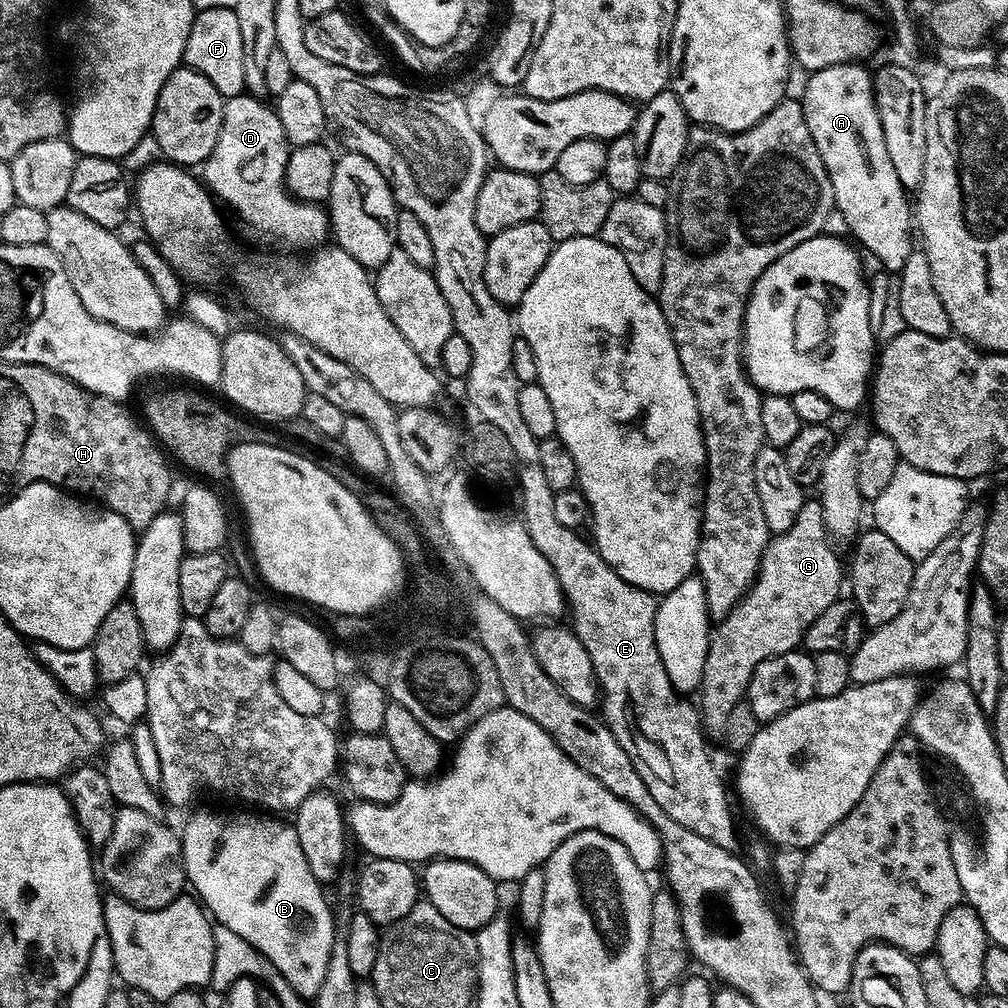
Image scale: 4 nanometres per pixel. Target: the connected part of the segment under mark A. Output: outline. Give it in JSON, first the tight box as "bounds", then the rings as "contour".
{"bounds":[802,62,914,274],"contour":[[[853,62],[811,73],[807,77],[808,85],[804,88],[802,103],[806,126],[810,126],[810,138],[814,138],[818,154],[822,154],[822,162],[834,190],[835,211],[846,218],[851,239],[865,253],[868,251],[885,268],[881,268],[885,273],[899,274],[902,266],[906,266],[906,258],[910,258],[914,250],[914,212],[910,207],[909,193],[902,182],[898,182],[898,173],[894,171],[890,157],[886,155],[886,138],[882,134],[882,122],[876,109],[876,94],[872,89],[873,73],[867,72],[864,67],[863,63]]]}

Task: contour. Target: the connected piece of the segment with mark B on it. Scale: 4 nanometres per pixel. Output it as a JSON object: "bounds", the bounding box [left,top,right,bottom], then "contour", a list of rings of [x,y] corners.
{"bounds":[180,812,338,1002],"contour":[[[220,812],[194,813],[185,822],[184,832],[182,831],[182,839],[180,841],[180,849],[184,855],[184,875],[190,888],[193,888],[191,891],[195,893],[209,917],[217,925],[238,934],[239,938],[244,939],[253,950],[259,952],[267,963],[273,964],[279,970],[282,978],[286,978],[286,982],[290,982],[290,986],[294,986],[294,990],[298,990],[301,998],[312,1002],[315,1001],[318,992],[322,990],[322,982],[326,979],[326,966],[330,962],[330,954],[332,953],[334,942],[338,939],[336,920],[332,917],[332,908],[328,905],[327,898],[324,897],[325,889],[322,887],[320,881],[314,878],[314,874],[310,874],[310,866],[306,866],[306,854],[302,854],[302,842],[298,842],[298,834],[295,827],[291,823],[283,824],[280,821],[283,819],[273,818],[268,814],[256,815],[260,816],[251,816],[248,812],[240,812],[236,816],[236,820],[231,820],[230,817],[223,816]]]}

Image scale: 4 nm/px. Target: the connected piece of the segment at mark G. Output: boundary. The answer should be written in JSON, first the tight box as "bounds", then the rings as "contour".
{"bounds":[698,499,841,737],"contour":[[[805,499],[802,510],[798,510],[798,518],[790,530],[773,535],[760,559],[760,568],[756,571],[756,580],[748,592],[726,614],[724,620],[719,621],[711,629],[709,636],[709,650],[706,654],[705,670],[702,673],[701,684],[698,689],[698,711],[702,727],[709,737],[727,733],[730,713],[734,706],[738,706],[748,695],[748,683],[766,658],[774,658],[778,654],[795,652],[801,647],[806,630],[830,602],[841,599],[840,592],[840,560],[836,557],[833,541],[828,535],[822,506],[819,499]]]}

